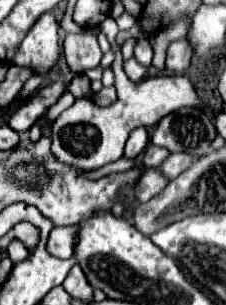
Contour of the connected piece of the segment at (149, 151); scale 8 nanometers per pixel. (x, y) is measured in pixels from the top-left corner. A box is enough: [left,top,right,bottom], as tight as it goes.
[143,144,169,168]

